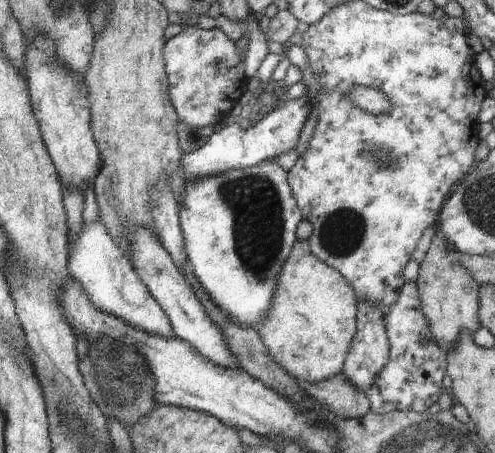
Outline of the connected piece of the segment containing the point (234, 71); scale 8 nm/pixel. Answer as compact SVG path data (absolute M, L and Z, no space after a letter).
M183 24L183 30L165 40L163 46L165 74L169 80L169 100L179 118L187 126L213 128L223 122L229 112L237 108L239 98L247 92L247 76L243 74L243 60L219 28L201 30L195 24Z

